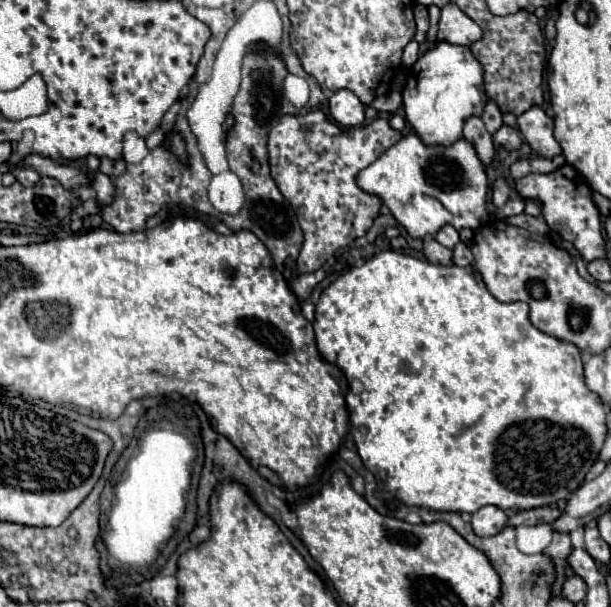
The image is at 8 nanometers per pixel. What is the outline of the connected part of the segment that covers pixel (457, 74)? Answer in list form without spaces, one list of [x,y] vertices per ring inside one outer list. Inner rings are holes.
[[[446,41],[436,43],[412,67],[414,89],[402,93],[406,121],[412,125],[424,145],[452,145],[462,137],[462,127],[474,113],[482,115],[486,105],[486,91],[482,81],[482,65],[468,47],[450,45]]]

